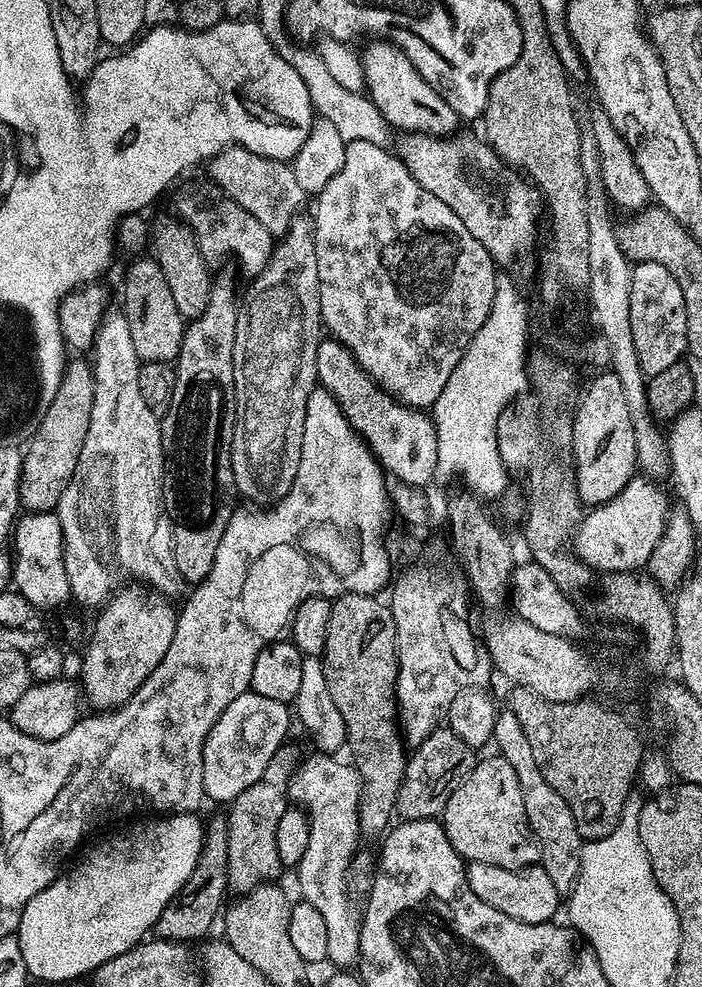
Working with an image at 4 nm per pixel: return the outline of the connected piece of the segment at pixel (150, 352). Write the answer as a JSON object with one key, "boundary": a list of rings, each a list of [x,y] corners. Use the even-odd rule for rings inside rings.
{"boundary":[[[142,258],[133,259],[136,261],[129,266],[128,277],[124,280],[122,311],[126,322],[130,322],[130,338],[140,361],[167,364],[180,355],[186,321],[178,314],[178,306],[174,306],[170,286],[166,286],[166,278],[156,259],[138,259]]]}

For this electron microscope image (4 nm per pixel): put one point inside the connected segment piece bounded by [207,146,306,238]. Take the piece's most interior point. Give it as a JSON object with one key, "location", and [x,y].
{"location":[265,186]}

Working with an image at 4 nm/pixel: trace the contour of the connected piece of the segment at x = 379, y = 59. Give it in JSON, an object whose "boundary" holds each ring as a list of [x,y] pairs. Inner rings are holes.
{"boundary":[[[383,38],[373,41],[373,44],[362,48],[364,83],[368,99],[374,102],[374,106],[378,106],[386,122],[396,130],[415,130],[429,134],[444,134],[455,129],[452,127],[458,124],[456,111],[428,85],[422,74],[418,74],[402,49]]]}

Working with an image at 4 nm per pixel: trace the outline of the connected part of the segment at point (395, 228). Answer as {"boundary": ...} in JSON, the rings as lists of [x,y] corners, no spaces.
{"boundary":[[[347,142],[344,149],[346,158],[342,162],[342,170],[338,170],[338,174],[334,174],[334,178],[330,178],[330,182],[315,197],[316,216],[314,215],[312,233],[320,279],[320,319],[323,327],[332,331],[329,333],[348,349],[348,353],[358,361],[362,370],[366,370],[366,374],[370,374],[370,378],[380,387],[409,408],[428,410],[435,404],[438,394],[442,394],[442,386],[450,382],[454,366],[458,366],[474,334],[482,330],[482,322],[486,322],[490,314],[496,293],[498,265],[482,246],[482,242],[478,242],[478,238],[474,238],[470,230],[466,230],[462,218],[458,218],[458,214],[454,214],[454,210],[450,210],[450,206],[442,202],[442,198],[430,194],[430,190],[423,188],[412,177],[410,170],[400,161],[399,155],[392,153],[391,156],[388,148],[374,146],[374,142]]]}

